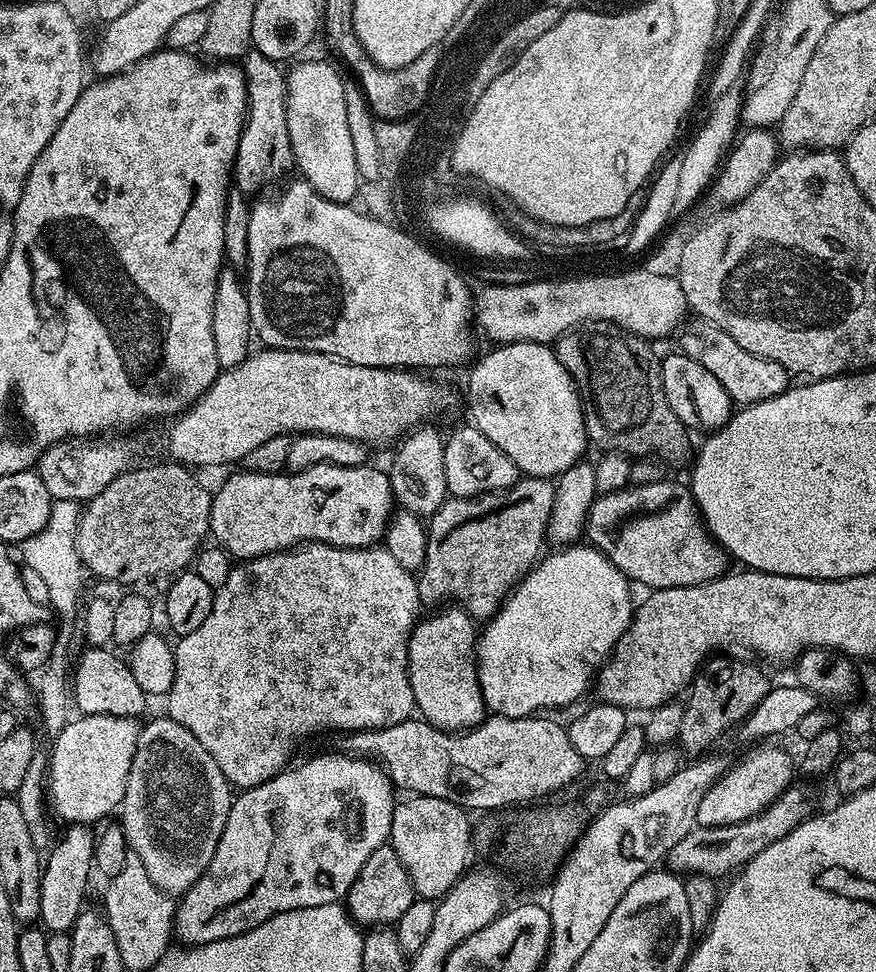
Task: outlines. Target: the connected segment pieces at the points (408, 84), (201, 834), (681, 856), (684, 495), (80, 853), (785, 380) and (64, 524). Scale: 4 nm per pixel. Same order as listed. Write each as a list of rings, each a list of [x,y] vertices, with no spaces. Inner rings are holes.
[[[354,38],[354,44],[348,44],[344,40],[326,40],[327,47],[332,52],[337,52],[348,63],[348,68],[353,72],[355,83],[364,91],[364,97],[368,100],[368,107],[377,117],[385,120],[400,120],[416,113],[423,107],[425,100],[430,96],[432,79],[436,75],[436,65],[442,59],[439,47],[426,50],[401,68],[380,68],[369,56],[364,53],[364,48]]]
[[[160,714],[157,720],[141,727],[134,758],[130,762],[130,774],[126,778],[124,801],[118,809],[118,823],[128,850],[138,854],[150,882],[158,891],[179,898],[187,888],[194,886],[194,882],[198,882],[198,878],[202,878],[206,866],[210,866],[210,858],[214,858],[214,850],[218,850],[218,838],[222,838],[233,799],[234,789],[222,770],[218,770],[218,762],[210,758],[206,746],[202,746],[190,730],[166,714]]]
[[[794,782],[781,794],[778,799],[766,806],[758,814],[754,814],[749,820],[714,826],[713,824],[701,824],[690,830],[674,850],[670,850],[666,857],[666,864],[671,871],[677,874],[695,874],[708,876],[712,880],[720,882],[722,878],[731,877],[739,873],[741,868],[751,862],[766,846],[774,846],[778,838],[786,838],[790,830],[797,828],[800,823],[817,811],[815,783]]]
[[[665,478],[649,485],[629,486],[621,492],[605,492],[597,495],[588,512],[586,540],[597,548],[629,581],[645,584],[645,589],[673,588],[674,586],[698,586],[723,576],[729,571],[730,557],[708,532],[700,508],[692,497],[687,483]]]
[[[73,824],[63,829],[64,837],[52,848],[52,853],[47,853],[40,869],[40,918],[39,923],[49,933],[66,932],[71,933],[78,914],[85,907],[84,891],[88,888],[88,875],[93,875],[94,865],[92,863],[92,845],[94,843],[94,832],[89,825]]]
[[[699,318],[685,323],[679,329],[680,336],[679,351],[684,355],[694,358],[698,366],[706,366],[718,382],[722,382],[722,390],[730,394],[733,405],[743,406],[746,404],[757,404],[766,398],[774,398],[782,394],[790,387],[790,373],[785,368],[778,366],[778,362],[770,362],[770,358],[758,358],[758,354],[750,354],[750,350],[742,350],[726,330],[709,324],[707,320]]]
[[[53,500],[50,518],[38,534],[19,541],[19,559],[23,566],[30,567],[39,573],[49,590],[49,605],[64,620],[77,619],[82,608],[80,602],[80,587],[84,584],[86,569],[83,562],[78,558],[76,549],[76,531],[82,508],[75,500]]]

